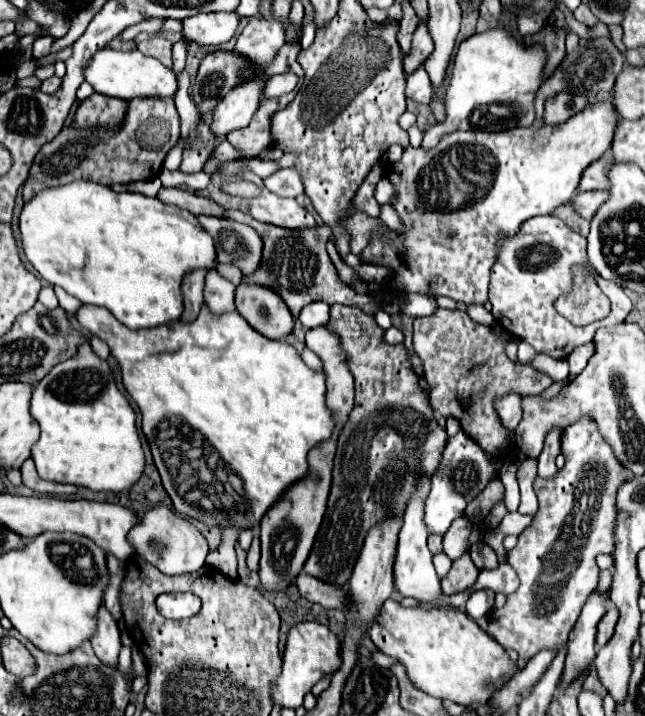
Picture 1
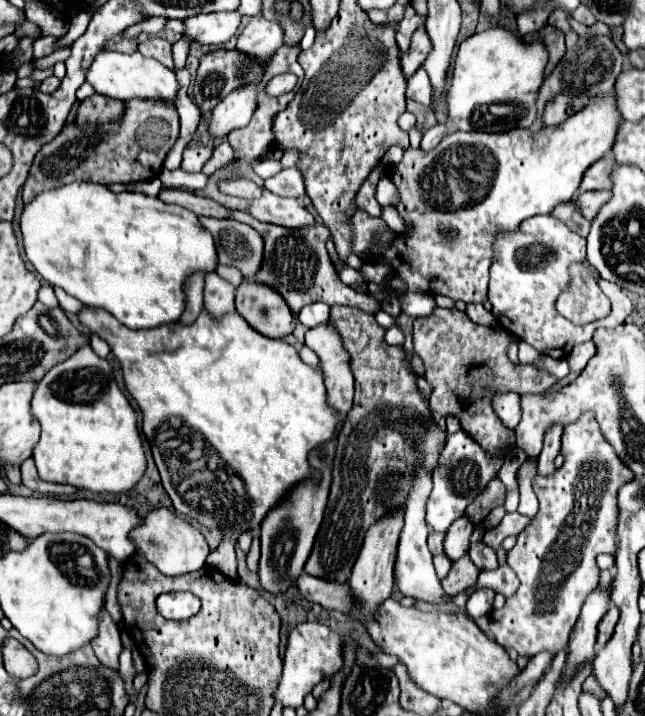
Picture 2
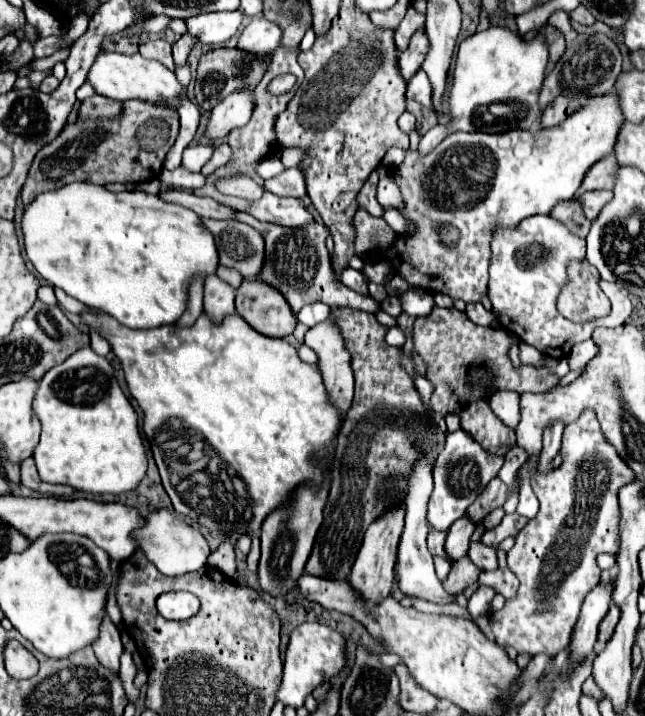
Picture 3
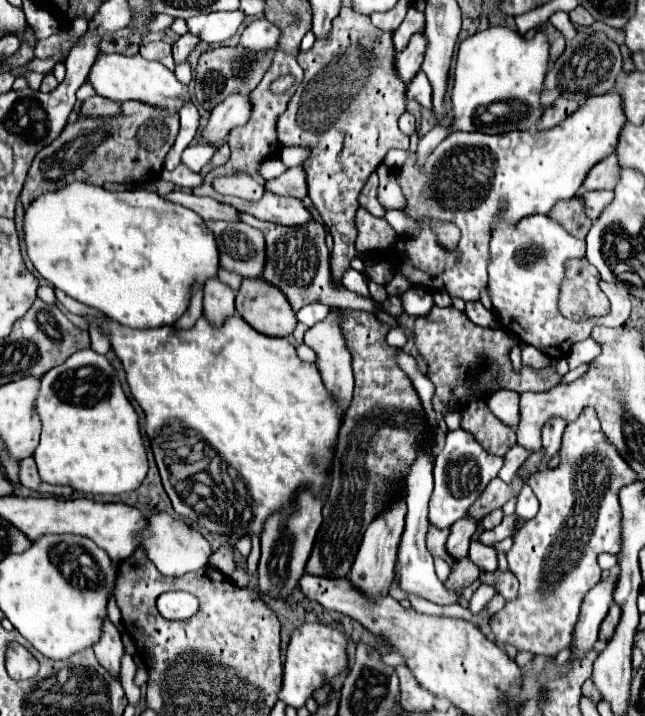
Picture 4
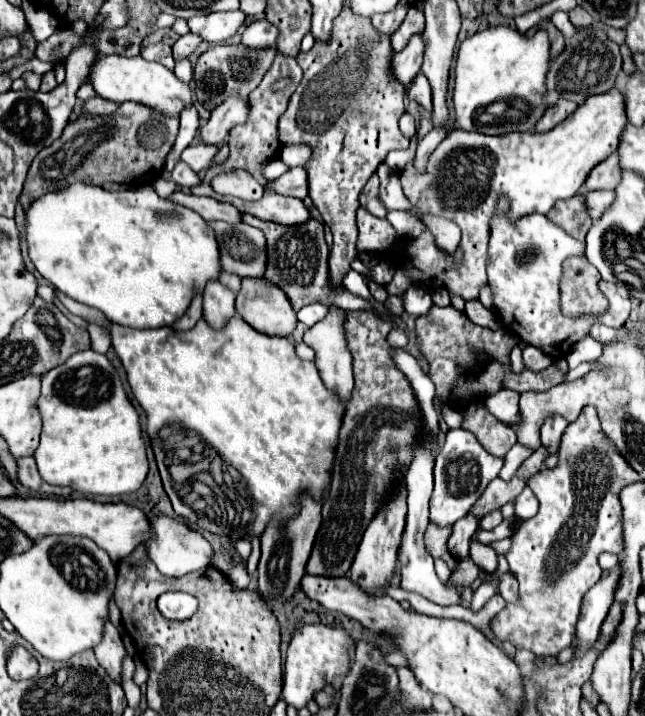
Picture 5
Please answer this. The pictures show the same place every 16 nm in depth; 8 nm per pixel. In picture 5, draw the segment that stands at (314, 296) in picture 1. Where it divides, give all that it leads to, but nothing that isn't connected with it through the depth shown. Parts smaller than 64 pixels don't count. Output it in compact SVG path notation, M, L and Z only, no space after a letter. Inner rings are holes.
M244 214L242 220L264 232L264 236L268 240L268 268L266 268L264 278L274 282L276 286L280 286L286 292L294 310L300 310L302 306L312 304L312 302L336 304L342 310L370 310L372 308L370 302L348 292L346 288L334 290L330 286L324 228L316 218L308 220L308 224L298 224L298 226L282 226L282 224L274 224L274 222L264 222L250 214Z

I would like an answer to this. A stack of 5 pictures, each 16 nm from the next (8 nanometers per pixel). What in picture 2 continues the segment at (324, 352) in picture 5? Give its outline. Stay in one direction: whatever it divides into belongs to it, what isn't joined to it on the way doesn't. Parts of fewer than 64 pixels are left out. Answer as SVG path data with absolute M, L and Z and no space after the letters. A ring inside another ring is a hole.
M328 320L306 332L306 346L312 348L320 358L320 370L328 390L328 404L336 408L342 426L354 398L354 378L348 352L342 346L342 336Z

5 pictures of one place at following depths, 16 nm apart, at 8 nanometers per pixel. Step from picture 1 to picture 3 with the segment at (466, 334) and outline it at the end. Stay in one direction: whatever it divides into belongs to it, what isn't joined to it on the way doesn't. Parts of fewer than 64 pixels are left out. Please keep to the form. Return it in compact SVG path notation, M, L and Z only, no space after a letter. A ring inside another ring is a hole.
M434 306L428 316L416 318L414 322L414 346L428 366L428 380L434 384L432 410L442 416L448 412L460 414L462 428L470 432L488 454L496 456L504 456L516 444L516 434L512 428L504 426L490 410L488 398L492 390L482 390L486 374L494 368L496 376L492 378L492 382L496 390L514 390L518 394L548 392L560 382L560 378L548 368L536 370L532 366L522 366L516 370L508 358L508 350L516 342L516 336L508 334L506 330L478 326L456 308Z

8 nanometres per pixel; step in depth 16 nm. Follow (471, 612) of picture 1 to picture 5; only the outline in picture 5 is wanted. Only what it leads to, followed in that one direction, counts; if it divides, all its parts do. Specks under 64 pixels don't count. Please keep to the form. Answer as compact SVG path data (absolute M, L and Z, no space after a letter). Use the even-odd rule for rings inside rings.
M496 580L488 582L488 584L480 584L480 588L474 592L474 598L472 598L472 610L480 610L492 596L496 594Z

